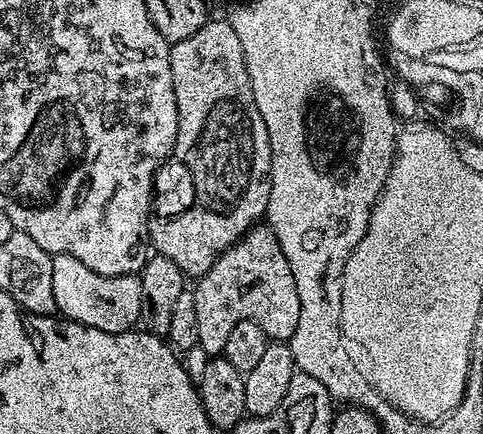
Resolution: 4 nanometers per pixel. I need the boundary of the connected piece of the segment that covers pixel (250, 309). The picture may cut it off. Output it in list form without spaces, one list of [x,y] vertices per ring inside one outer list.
[[[255,226],[244,233],[228,251],[218,255],[218,261],[203,276],[197,277],[195,284],[198,285],[193,285],[192,291],[196,298],[198,344],[210,358],[222,355],[224,342],[228,342],[228,334],[236,322],[256,322],[274,342],[288,342],[292,334],[296,334],[296,326],[300,326],[300,294],[296,294],[296,278],[292,278],[288,258],[284,258],[284,250],[268,226]]]

